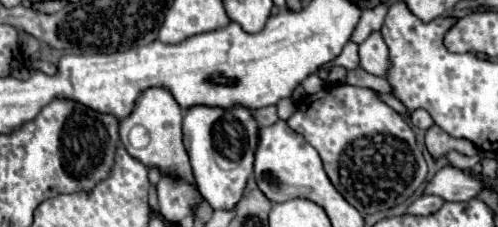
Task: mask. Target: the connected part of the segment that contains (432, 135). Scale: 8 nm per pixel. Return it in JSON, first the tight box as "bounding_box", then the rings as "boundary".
{"bounding_box":[426,125,478,161],"boundary":[[[432,125],[426,131],[426,149],[428,153],[438,161],[448,155],[448,151],[458,151],[462,155],[476,155],[478,149],[472,141],[466,139],[454,139],[446,131],[438,129],[438,125]]]}

